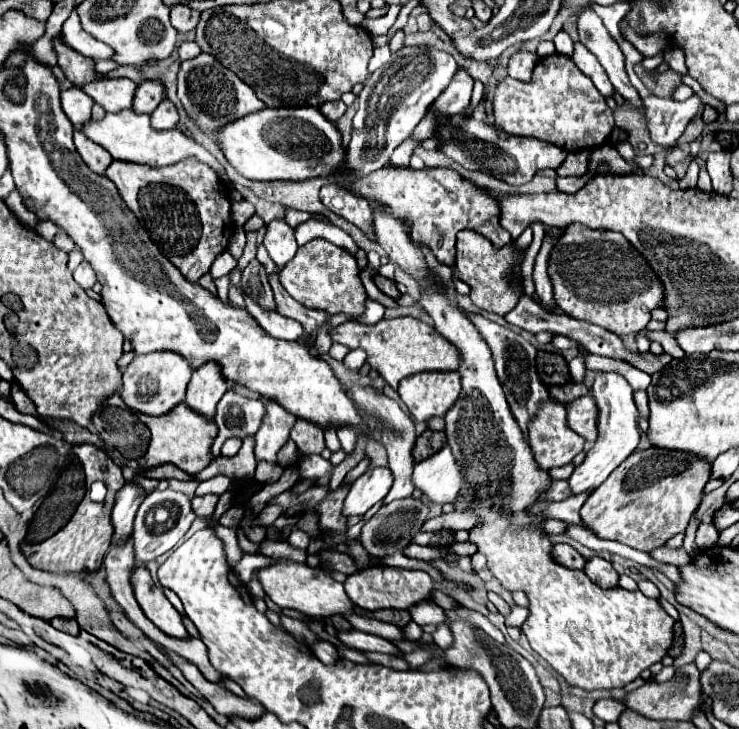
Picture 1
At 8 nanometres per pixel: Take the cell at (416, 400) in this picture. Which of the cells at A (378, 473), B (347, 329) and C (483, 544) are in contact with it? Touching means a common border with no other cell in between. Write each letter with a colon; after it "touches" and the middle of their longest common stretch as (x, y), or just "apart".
A: apart
B: touches (423, 371)
C: touches (459, 393)

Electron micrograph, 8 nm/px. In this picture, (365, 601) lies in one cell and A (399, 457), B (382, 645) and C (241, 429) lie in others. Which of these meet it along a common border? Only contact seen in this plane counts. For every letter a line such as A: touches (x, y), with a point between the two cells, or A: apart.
A: apart
B: apart
C: apart

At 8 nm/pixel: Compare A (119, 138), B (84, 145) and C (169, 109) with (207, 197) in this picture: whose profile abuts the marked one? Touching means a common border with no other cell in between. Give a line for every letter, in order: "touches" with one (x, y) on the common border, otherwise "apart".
A: touches (174, 164)
B: touches (107, 166)
C: apart

